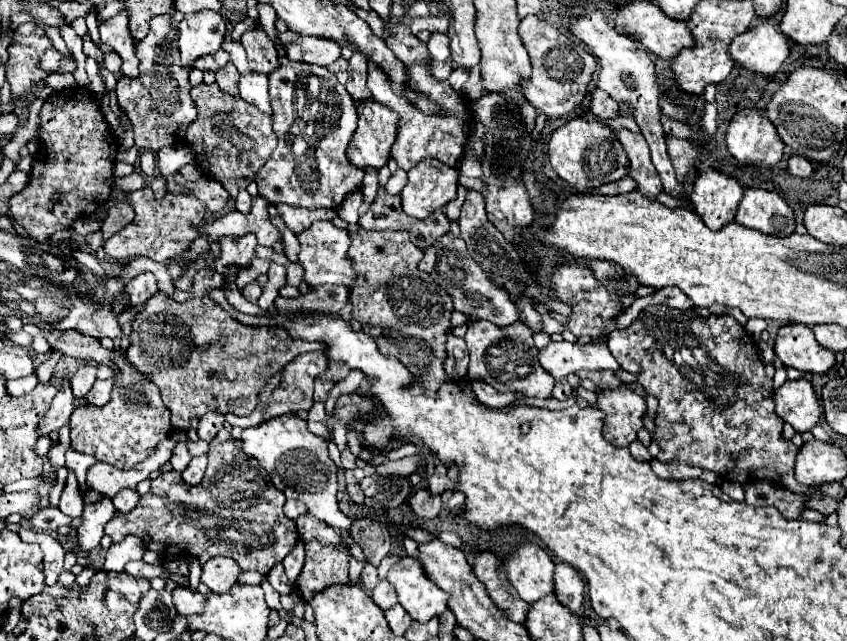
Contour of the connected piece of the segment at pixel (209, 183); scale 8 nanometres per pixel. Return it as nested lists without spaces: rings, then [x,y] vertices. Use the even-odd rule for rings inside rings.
[[[172,174],[166,180],[168,180],[168,188],[172,192],[178,190],[182,194],[192,194],[198,200],[202,200],[208,208],[212,208],[212,212],[224,210],[224,206],[230,200],[230,194],[216,180],[196,180],[196,182],[188,182],[188,180],[182,180],[180,174]]]

